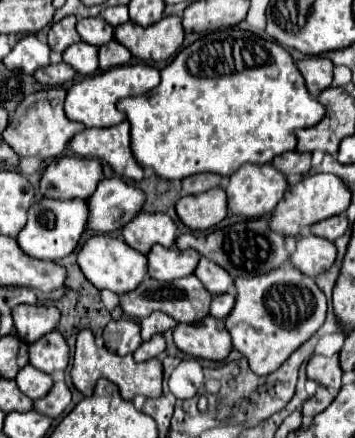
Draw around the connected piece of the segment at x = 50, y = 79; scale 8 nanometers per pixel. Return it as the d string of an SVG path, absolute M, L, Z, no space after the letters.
M65 62L61 64L51 64L51 66L45 66L43 70L37 70L35 72L35 80L43 86L61 86L69 80L73 80L75 76L75 70L71 66L67 66Z

